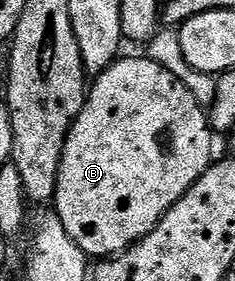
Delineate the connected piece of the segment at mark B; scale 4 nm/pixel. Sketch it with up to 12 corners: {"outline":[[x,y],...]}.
{"outline":[[119,58],[67,134],[55,211],[90,258],[208,170],[206,109]]}

